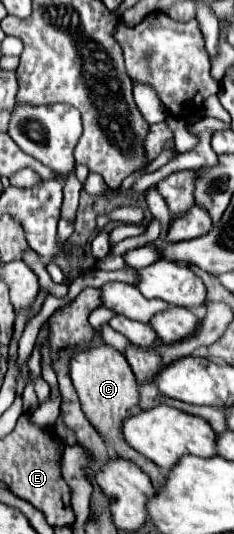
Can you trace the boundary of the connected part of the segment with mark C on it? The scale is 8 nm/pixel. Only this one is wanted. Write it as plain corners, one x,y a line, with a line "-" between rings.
97,345
91,349
83,349
77,351
71,359
71,379
73,385
77,389
79,401
81,401
81,409
85,413
85,417
89,419
89,423
95,427
95,431
113,445
115,453
121,459
129,459
135,465
139,465
153,481
153,485
161,487
165,483
165,473
161,473
157,469
157,465
153,465
153,461
141,457
133,447
127,445
123,433
121,433
121,425
123,421
135,413
137,405
137,397
139,397
139,385
135,381
135,375
127,363
127,359
123,357
123,353
119,353
117,349
113,349
111,345

